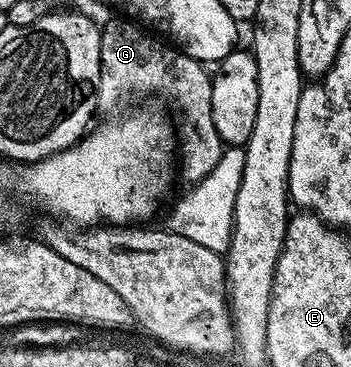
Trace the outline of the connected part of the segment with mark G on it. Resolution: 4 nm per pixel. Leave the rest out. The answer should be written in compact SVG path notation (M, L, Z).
M122 17L101 26L98 109L110 115L117 110L114 109L117 105L133 97L150 97L153 93L171 101L178 112L176 157L180 162L180 177L181 180L183 177L190 181L186 183L197 183L208 175L208 171L212 171L212 167L216 167L216 163L220 163L220 155L224 152L216 123L212 123L211 74L203 62L192 59L161 36L147 31L141 24Z

